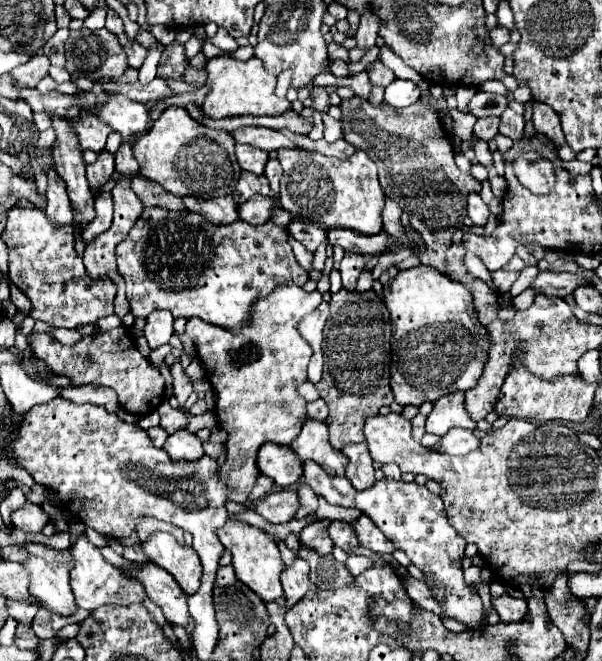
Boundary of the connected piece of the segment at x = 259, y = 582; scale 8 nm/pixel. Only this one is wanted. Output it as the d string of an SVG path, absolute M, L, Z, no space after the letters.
M228 520L220 530L216 530L216 536L222 542L222 546L232 554L232 566L240 582L250 586L264 602L270 602L282 596L280 574L284 570L284 562L280 558L280 550L276 542L270 536L266 536L262 530L250 526L244 520Z

